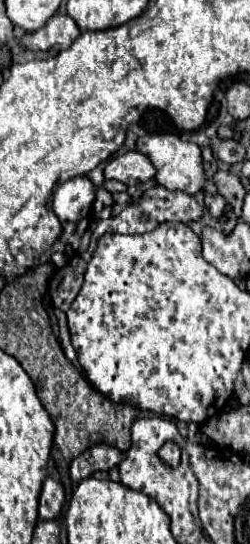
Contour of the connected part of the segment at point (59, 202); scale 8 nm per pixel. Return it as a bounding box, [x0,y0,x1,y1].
[53,177,95,223]

